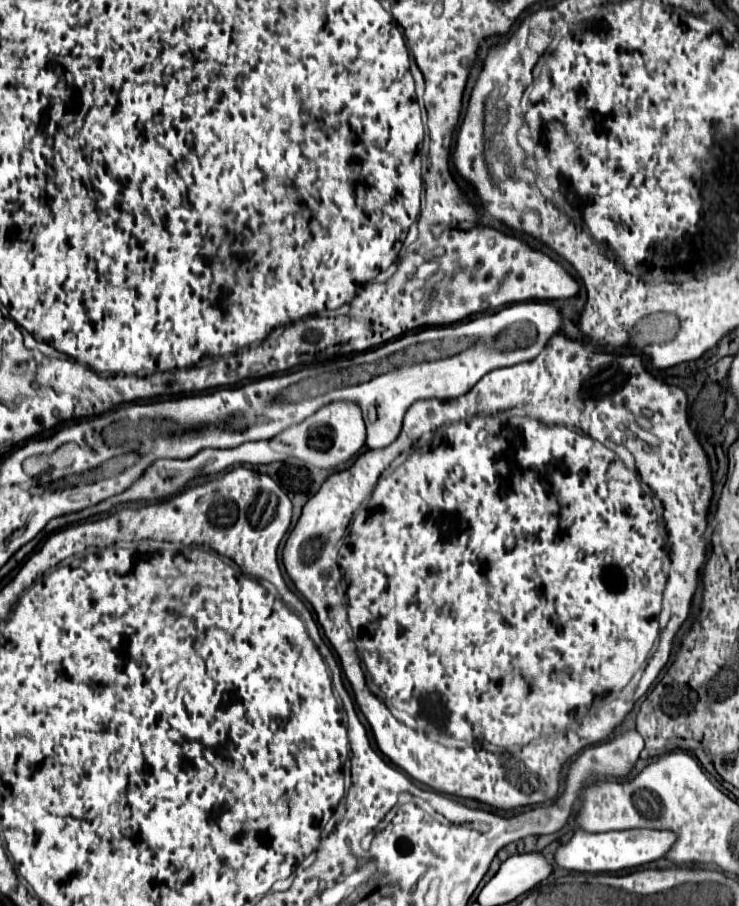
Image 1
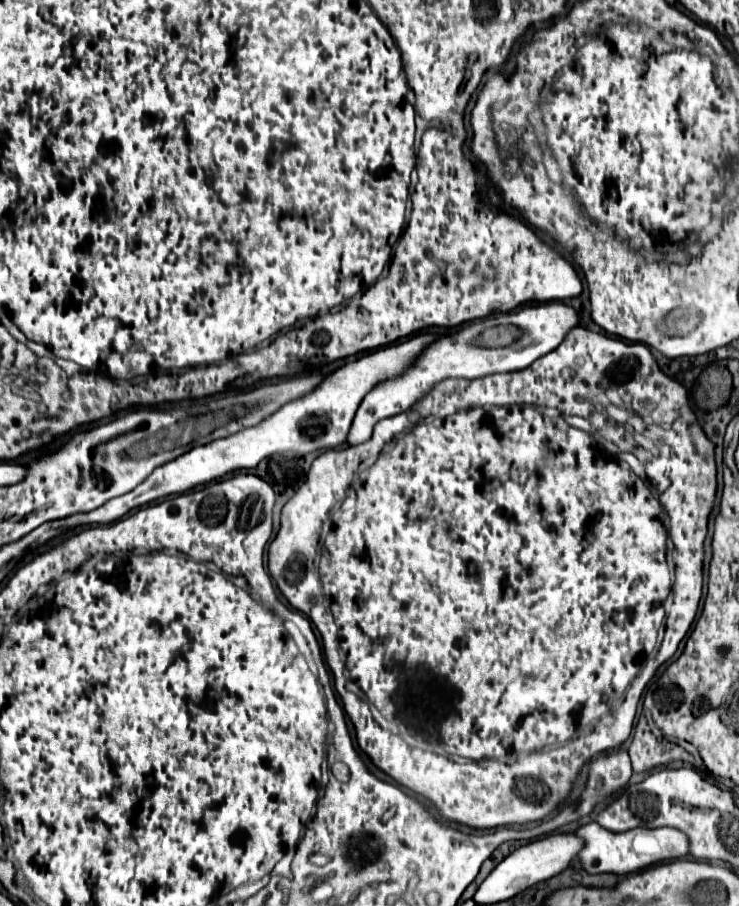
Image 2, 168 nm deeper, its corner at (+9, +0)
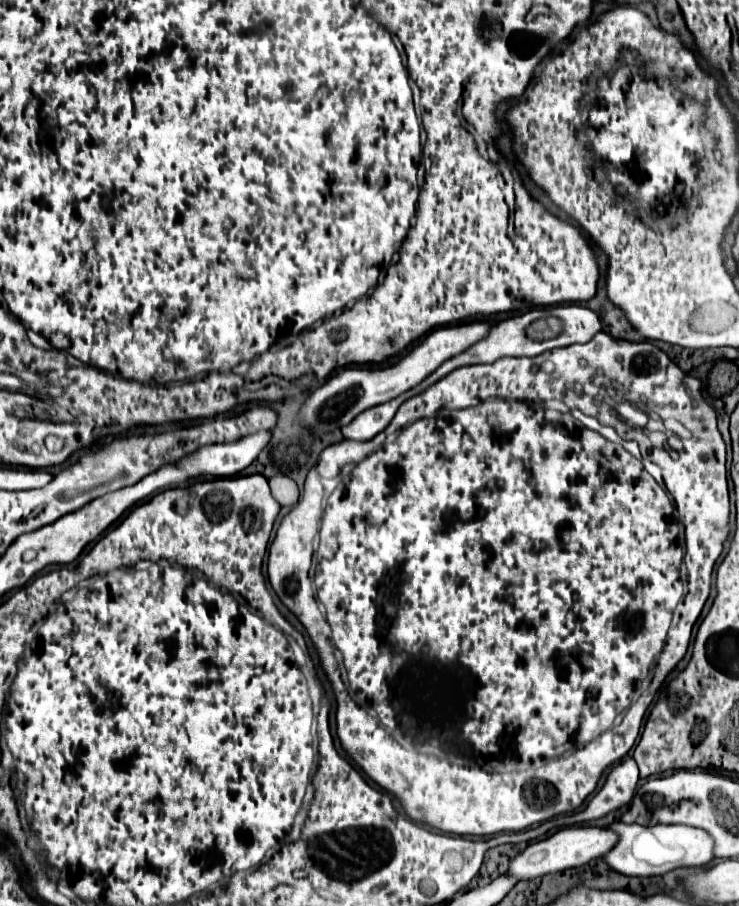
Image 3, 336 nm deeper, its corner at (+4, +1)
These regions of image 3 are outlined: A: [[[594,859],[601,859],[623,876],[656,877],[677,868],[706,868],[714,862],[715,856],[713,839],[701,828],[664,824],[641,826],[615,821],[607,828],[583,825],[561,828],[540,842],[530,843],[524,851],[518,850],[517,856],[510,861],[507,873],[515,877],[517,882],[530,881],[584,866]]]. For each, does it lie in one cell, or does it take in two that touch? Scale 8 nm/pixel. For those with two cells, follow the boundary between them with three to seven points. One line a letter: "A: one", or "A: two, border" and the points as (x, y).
A: two, border (606, 828), (616, 840), (601, 858)

